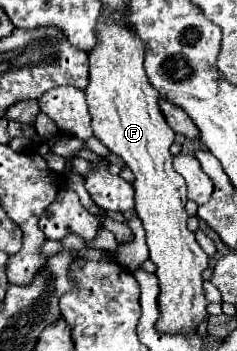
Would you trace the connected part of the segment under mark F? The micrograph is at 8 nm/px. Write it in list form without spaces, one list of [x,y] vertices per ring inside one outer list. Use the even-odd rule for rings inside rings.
[[[101,20],[99,24],[99,46],[89,52],[89,84],[83,90],[89,106],[91,116],[91,128],[95,132],[95,138],[99,138],[113,154],[121,156],[127,168],[135,174],[135,212],[143,222],[145,234],[147,234],[147,246],[149,246],[149,258],[157,266],[157,278],[161,284],[159,294],[159,310],[161,316],[157,320],[157,328],[163,332],[191,332],[197,330],[199,322],[207,316],[207,300],[203,296],[203,280],[201,272],[207,268],[209,256],[201,250],[201,246],[195,240],[195,234],[187,230],[187,214],[185,214],[185,202],[187,202],[187,186],[181,174],[173,168],[173,154],[169,152],[169,146],[175,140],[175,132],[167,124],[161,108],[159,108],[159,92],[149,84],[145,70],[143,70],[143,54],[145,46],[135,38],[135,32],[129,26],[117,26],[109,20]]]

